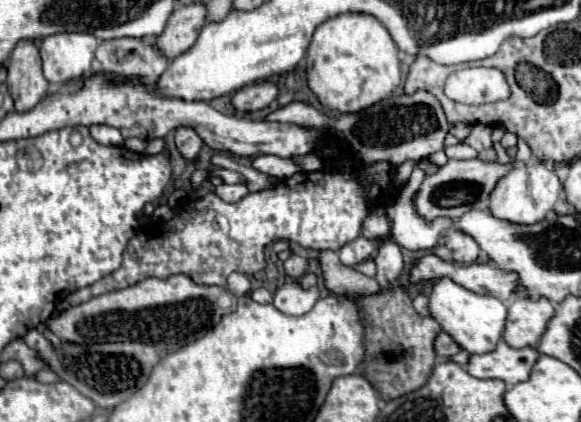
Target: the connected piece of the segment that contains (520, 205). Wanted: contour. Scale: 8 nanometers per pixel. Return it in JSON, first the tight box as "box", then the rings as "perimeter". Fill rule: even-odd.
{"box":[489,162,563,224],"perimeter":[[[543,162],[519,164],[507,176],[503,176],[499,180],[499,184],[495,186],[495,190],[491,192],[489,210],[493,216],[497,216],[501,220],[509,220],[515,224],[535,224],[553,210],[561,192],[563,192],[563,184],[549,166],[545,166]]]}

